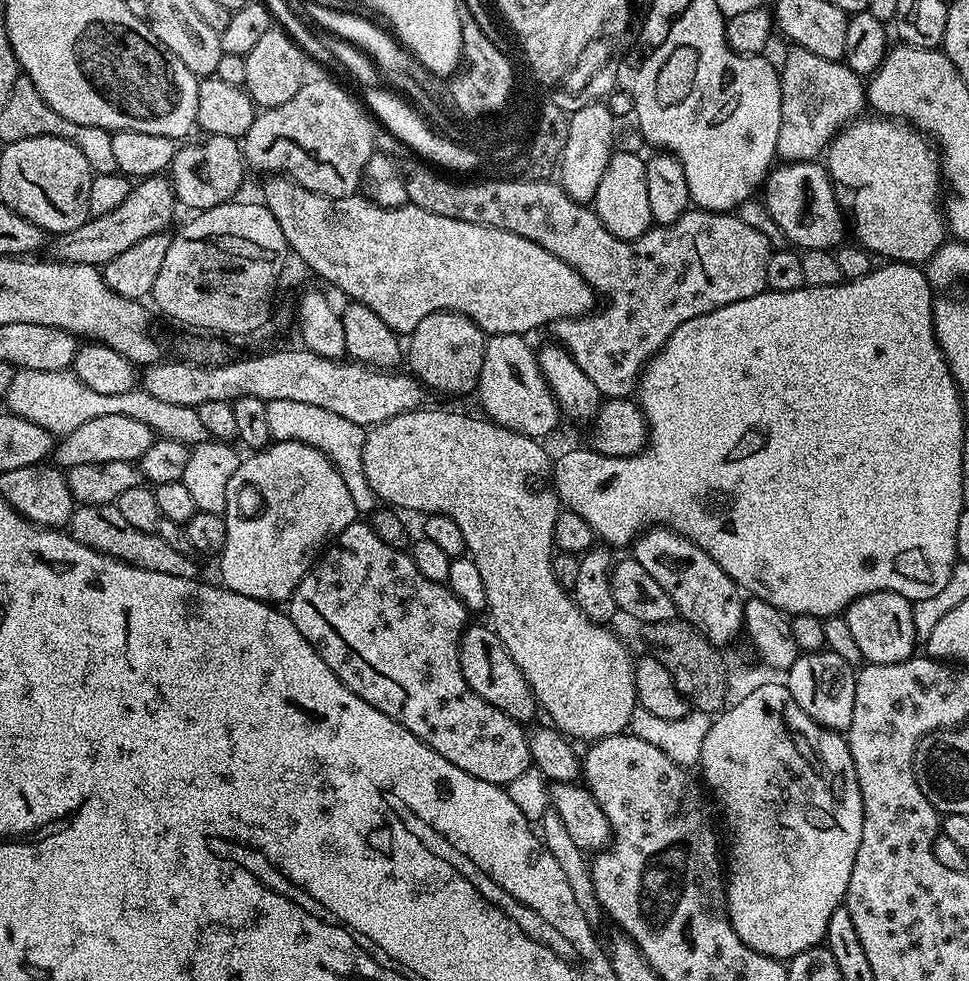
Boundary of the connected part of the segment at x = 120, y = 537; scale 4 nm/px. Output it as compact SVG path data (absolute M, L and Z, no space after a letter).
M115 503L104 505L81 504L72 511L72 517L67 526L67 531L82 546L98 550L107 556L113 556L135 568L150 570L158 574L174 574L174 578L197 579L195 559L186 554L180 554L173 547L166 546L166 542L157 536L156 532L143 532L138 530L138 536L134 534L134 526L126 522L126 517L117 510Z

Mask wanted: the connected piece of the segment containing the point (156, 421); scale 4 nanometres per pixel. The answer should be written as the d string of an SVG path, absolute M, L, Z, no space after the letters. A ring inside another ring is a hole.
M17 370L14 382L10 382L6 403L7 411L13 416L21 416L42 426L56 438L64 437L70 430L78 430L78 426L82 426L82 422L90 422L90 418L122 414L126 418L138 418L138 422L146 422L146 426L153 428L157 437L165 440L180 440L186 445L195 446L209 439L206 425L202 418L198 418L195 408L174 406L174 402L162 402L159 398L154 398L154 394L146 394L143 390L133 390L126 394L97 394L71 370Z

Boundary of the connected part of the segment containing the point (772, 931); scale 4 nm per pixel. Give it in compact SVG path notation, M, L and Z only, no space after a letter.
M767 682L733 708L725 707L713 719L710 734L706 734L706 742L702 742L698 768L699 771L704 771L703 783L711 795L712 792L716 795L716 800L720 803L724 818L728 822L728 832L732 835L732 846L726 850L726 891L728 917L738 938L742 938L742 942L750 946L750 950L758 950L758 954L773 956L775 960L781 962L787 962L792 957L802 954L802 950L823 945L831 915L844 903L844 895L850 886L850 874L854 870L854 858L858 854L858 842L862 842L864 807L858 786L858 774L854 770L854 758L850 754L847 739L841 733L832 732L829 728L814 722L814 718L810 718L810 714L806 714L802 706L794 702L787 683Z

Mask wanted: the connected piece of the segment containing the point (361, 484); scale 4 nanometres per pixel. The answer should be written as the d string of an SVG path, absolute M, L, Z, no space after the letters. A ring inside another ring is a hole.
M274 402L266 403L266 418L270 422L270 434L273 441L297 440L303 444L314 446L342 474L342 482L346 482L346 490L350 490L350 498L354 498L357 513L372 512L378 506L374 486L370 486L366 478L366 466L362 462L366 428L363 424L350 422L350 418L342 418L338 414L330 414L330 410L322 410L322 406L310 406L306 402Z

